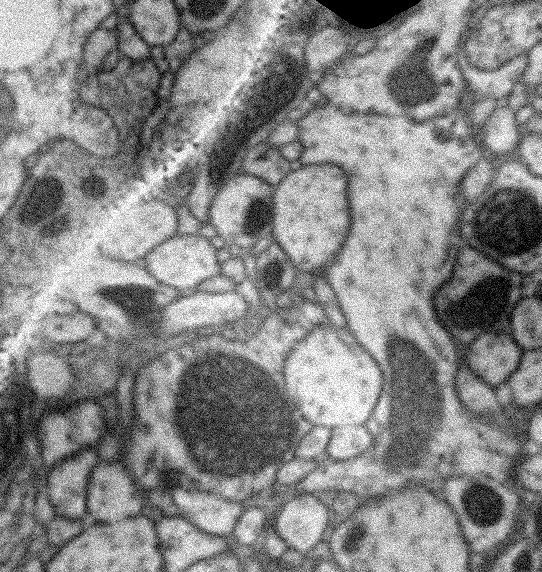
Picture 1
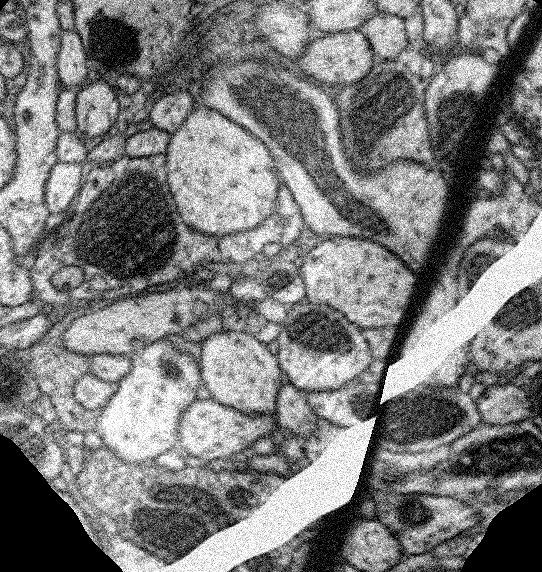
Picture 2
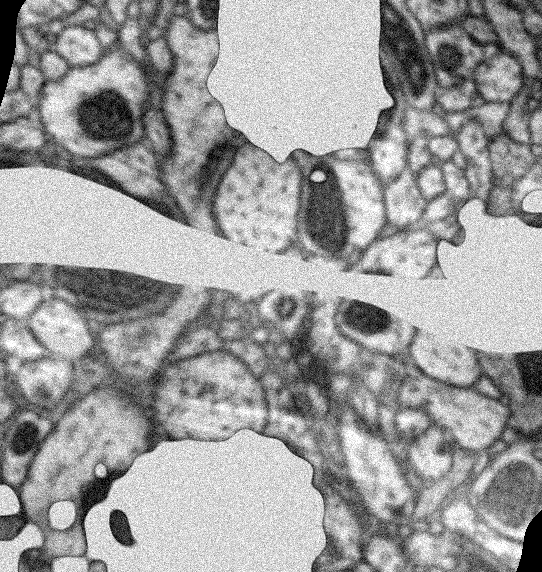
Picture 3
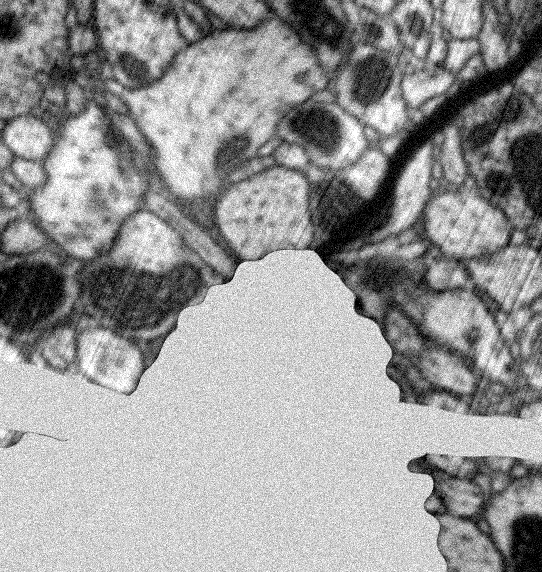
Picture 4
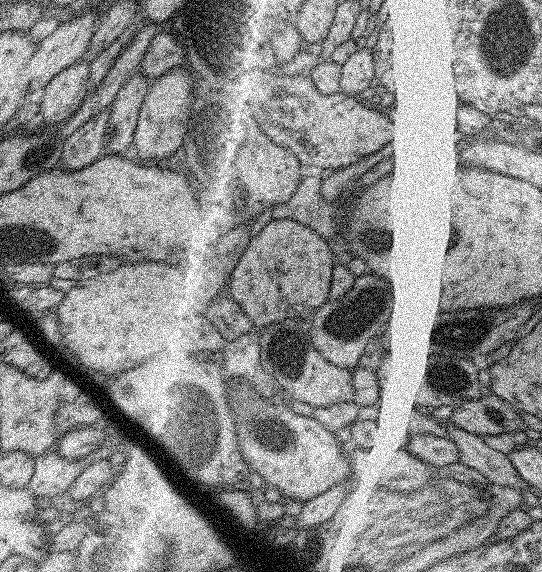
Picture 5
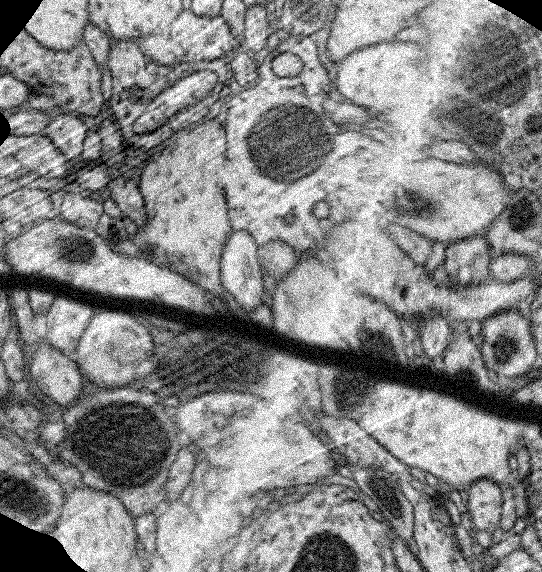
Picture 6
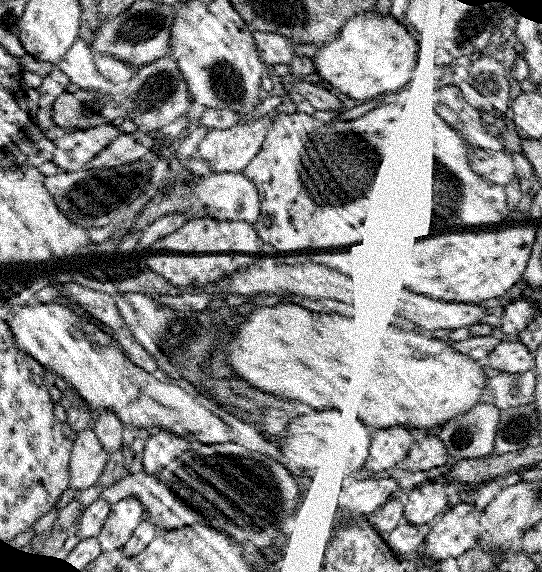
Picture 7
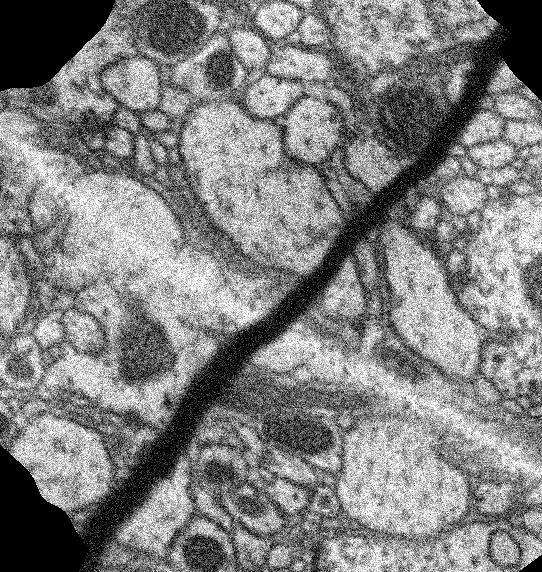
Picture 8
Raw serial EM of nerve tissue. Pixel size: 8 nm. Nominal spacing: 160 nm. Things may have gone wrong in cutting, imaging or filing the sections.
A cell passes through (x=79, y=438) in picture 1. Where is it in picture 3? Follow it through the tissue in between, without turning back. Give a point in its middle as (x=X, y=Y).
(x=424, y=550)

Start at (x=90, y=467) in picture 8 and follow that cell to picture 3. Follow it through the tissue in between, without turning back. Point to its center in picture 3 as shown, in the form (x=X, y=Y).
(x=439, y=352)

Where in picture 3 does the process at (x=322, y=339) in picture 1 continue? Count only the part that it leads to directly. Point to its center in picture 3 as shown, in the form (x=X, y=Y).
(x=206, y=405)

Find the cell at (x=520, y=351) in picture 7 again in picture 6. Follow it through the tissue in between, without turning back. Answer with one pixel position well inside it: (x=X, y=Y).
(x=87, y=214)

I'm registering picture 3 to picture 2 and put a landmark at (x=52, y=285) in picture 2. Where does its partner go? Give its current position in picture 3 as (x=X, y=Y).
(x=338, y=540)

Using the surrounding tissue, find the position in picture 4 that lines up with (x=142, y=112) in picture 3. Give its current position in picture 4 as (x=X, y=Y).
(x=110, y=176)

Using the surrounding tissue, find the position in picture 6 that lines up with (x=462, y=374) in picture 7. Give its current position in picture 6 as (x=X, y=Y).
(x=82, y=238)

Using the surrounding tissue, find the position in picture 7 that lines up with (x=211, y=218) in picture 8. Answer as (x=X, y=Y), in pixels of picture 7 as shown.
(x=339, y=297)

